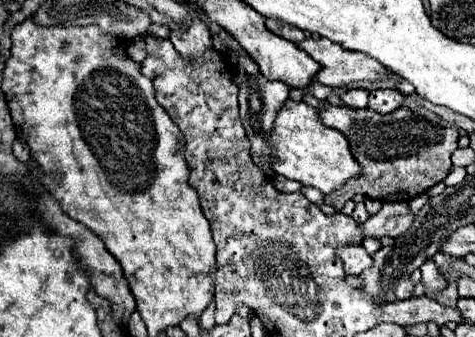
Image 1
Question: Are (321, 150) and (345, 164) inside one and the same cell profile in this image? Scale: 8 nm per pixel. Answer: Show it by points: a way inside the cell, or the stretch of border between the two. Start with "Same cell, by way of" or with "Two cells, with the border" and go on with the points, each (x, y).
Same cell, by way of (331, 152)

